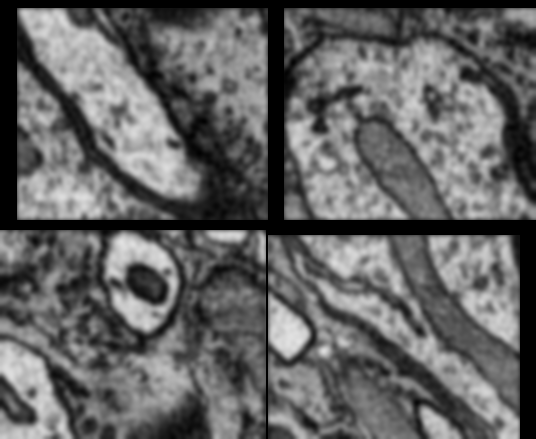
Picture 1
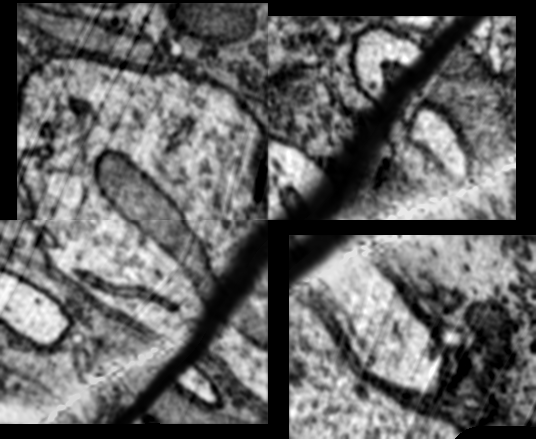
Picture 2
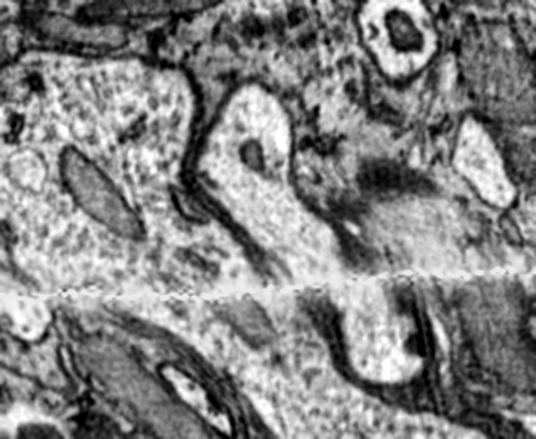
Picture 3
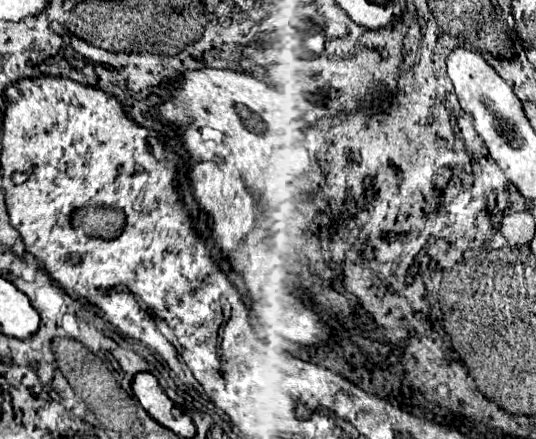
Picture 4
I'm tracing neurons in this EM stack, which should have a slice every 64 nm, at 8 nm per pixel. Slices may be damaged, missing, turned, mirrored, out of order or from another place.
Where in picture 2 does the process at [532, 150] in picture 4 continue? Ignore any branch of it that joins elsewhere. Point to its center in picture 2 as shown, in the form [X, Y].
[431, 130]

